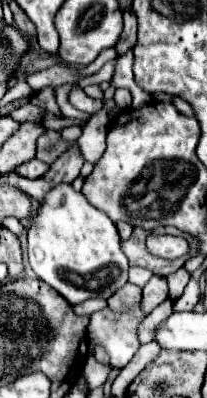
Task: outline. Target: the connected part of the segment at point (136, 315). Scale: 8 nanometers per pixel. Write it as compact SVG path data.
M141 302L129 306L125 312L103 308L91 314L89 340L99 342L111 356L115 368L127 366L133 354L139 350L137 326L145 318Z

